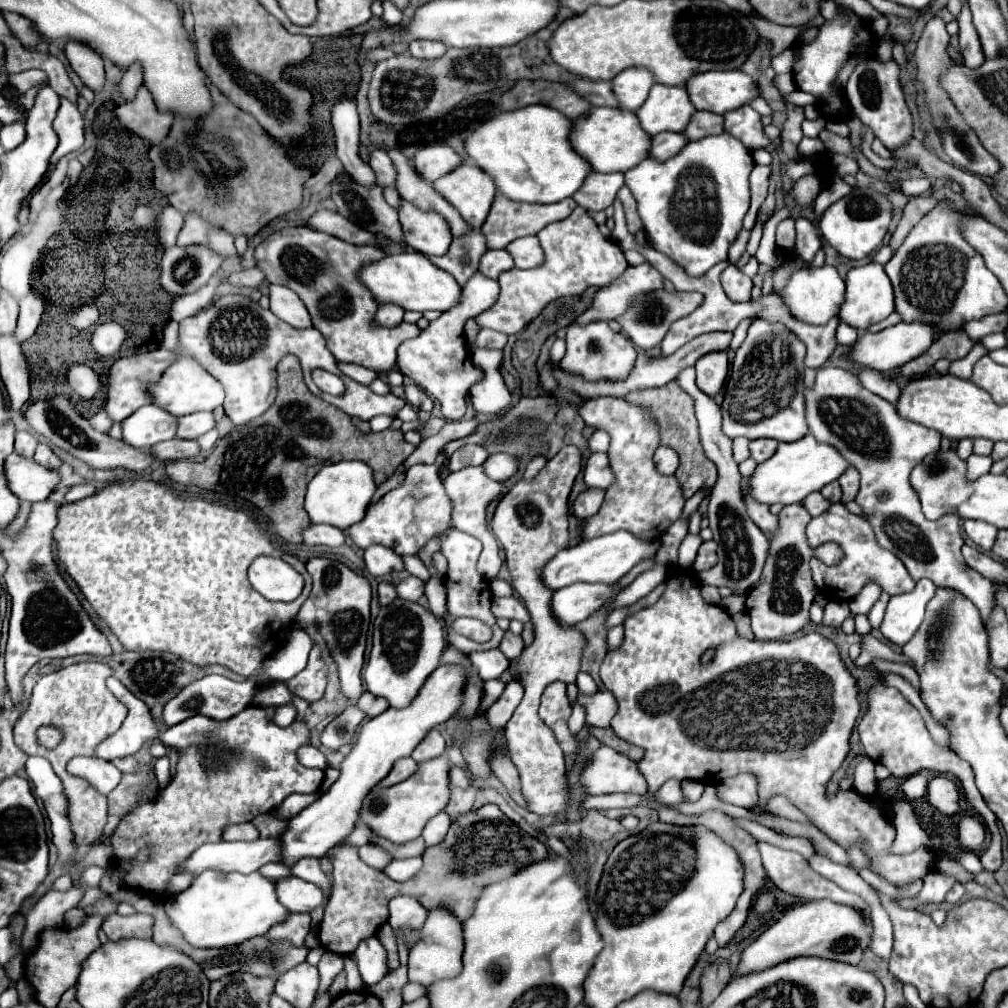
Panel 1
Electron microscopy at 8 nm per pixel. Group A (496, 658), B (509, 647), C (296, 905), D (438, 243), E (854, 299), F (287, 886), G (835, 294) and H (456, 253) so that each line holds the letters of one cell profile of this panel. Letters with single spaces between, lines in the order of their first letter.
A
B
C F
D
E
G
H

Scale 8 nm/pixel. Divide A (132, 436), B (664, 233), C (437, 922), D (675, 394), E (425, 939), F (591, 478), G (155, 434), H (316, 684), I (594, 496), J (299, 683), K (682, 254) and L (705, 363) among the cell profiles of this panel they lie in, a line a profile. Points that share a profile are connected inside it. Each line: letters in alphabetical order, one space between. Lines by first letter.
A G
B K
C E
D
F
H J
I
L

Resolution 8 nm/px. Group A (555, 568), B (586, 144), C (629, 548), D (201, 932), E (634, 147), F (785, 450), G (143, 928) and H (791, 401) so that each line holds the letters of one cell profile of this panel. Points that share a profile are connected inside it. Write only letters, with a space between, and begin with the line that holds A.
A C
B E
D
F
G
H

